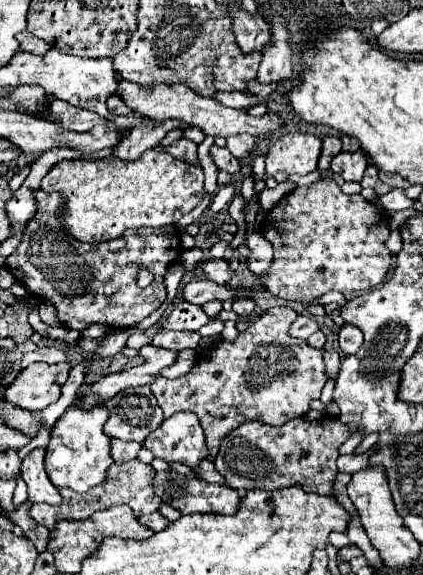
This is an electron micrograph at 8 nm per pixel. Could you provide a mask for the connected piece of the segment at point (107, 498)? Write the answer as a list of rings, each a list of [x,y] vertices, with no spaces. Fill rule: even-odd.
[[[138,458],[134,460],[128,460],[128,462],[114,462],[110,468],[108,468],[108,476],[104,480],[104,484],[98,484],[96,488],[90,488],[88,492],[72,492],[70,488],[62,488],[60,494],[62,494],[62,504],[58,506],[50,506],[50,504],[32,504],[30,506],[30,512],[28,516],[40,524],[40,526],[46,526],[48,530],[56,528],[56,524],[60,520],[80,520],[80,518],[88,518],[90,514],[98,512],[98,510],[106,510],[110,506],[116,506],[116,504],[128,504],[134,514],[140,518],[144,514],[150,514],[154,510],[160,508],[162,500],[156,496],[154,492],[154,486],[152,486],[152,480],[154,480],[154,474],[156,470],[150,466],[150,464],[144,464],[140,462]]]

